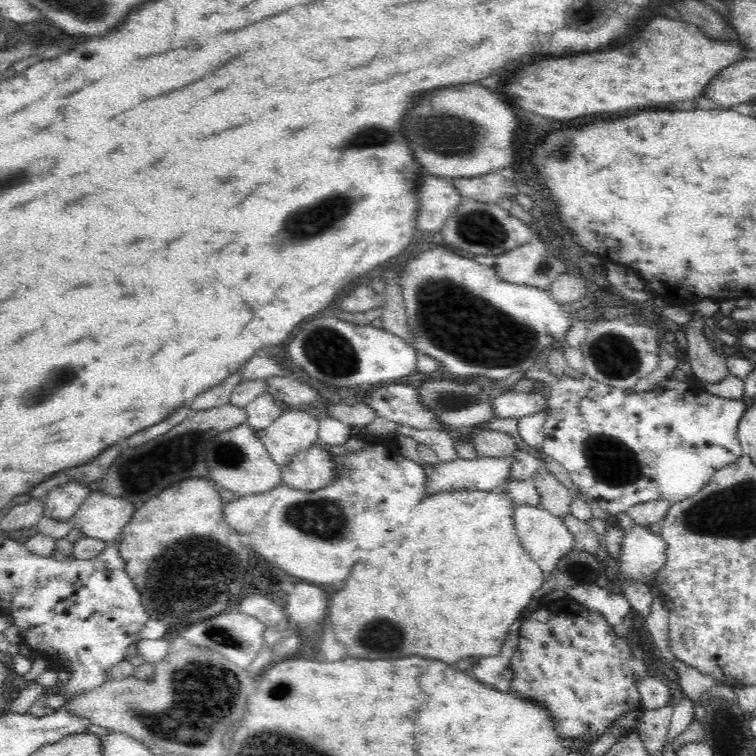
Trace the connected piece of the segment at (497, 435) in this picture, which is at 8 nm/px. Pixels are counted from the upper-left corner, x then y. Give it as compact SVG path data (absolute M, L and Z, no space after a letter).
M489 428L476 430L476 436L472 438L471 442L475 446L478 457L504 458L513 456L517 449L512 435Z

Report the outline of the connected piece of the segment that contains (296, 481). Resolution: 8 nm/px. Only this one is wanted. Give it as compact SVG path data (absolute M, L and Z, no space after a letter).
M312 445L306 450L296 452L288 464L281 467L281 480L284 485L294 489L317 491L331 483L334 477L337 477L337 464L333 461L333 454L324 451L319 445Z

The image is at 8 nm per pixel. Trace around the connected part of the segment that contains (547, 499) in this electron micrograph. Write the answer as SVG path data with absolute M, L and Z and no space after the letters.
M543 467L534 474L533 479L541 496L540 506L553 516L562 519L569 516L572 492Z

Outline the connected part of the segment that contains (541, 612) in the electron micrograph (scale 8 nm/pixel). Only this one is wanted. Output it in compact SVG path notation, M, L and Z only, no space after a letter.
M567 600L565 603L570 605L560 611L547 611L544 602L521 623L518 644L508 666L514 671L514 676L506 687L510 692L542 703L548 713L553 714L561 740L570 738L591 745L613 727L622 713L642 709L637 678L646 675L647 668L644 661L632 653L628 640L618 637L613 626L600 613L592 612L575 601Z

